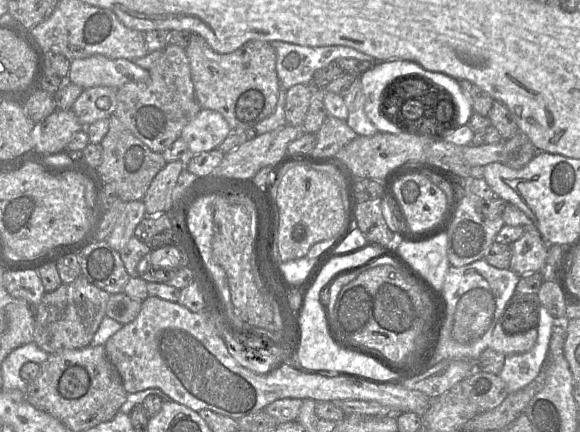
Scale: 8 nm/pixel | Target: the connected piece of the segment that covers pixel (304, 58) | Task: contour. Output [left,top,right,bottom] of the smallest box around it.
[269,41,383,90]

